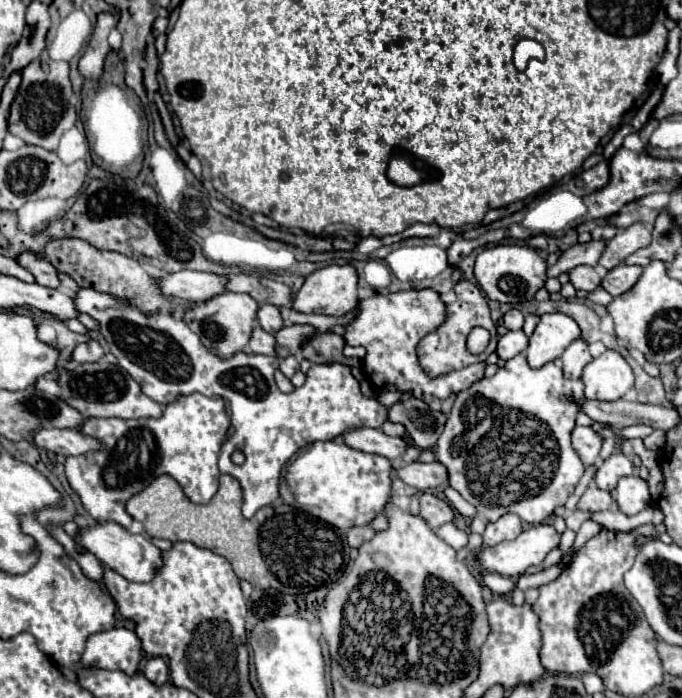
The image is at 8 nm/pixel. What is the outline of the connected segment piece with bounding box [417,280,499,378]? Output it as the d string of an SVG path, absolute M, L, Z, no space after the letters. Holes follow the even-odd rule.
M459 280L457 286L455 286L455 294L457 294L457 300L453 304L447 304L447 318L443 322L443 326L439 326L439 330L427 334L421 338L419 346L417 346L417 356L419 356L419 364L421 368L425 370L427 376L431 378L437 378L441 374L449 374L449 372L455 372L455 370L461 370L465 366L471 366L475 362L485 362L485 358L495 352L497 348L497 340L499 340L499 334L495 332L495 324L489 316L489 306L487 306L487 300L485 296L481 294L481 290L469 282L469 280ZM475 326L481 326L481 328L487 328L491 332L491 342L487 346L487 350L479 356L473 356L467 352L465 348L465 340L467 340L467 334L471 332L471 328Z

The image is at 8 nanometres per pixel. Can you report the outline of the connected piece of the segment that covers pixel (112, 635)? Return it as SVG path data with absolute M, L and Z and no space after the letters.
M113 628L91 634L85 642L81 656L83 668L121 670L125 674L137 674L141 662L141 642L133 630Z

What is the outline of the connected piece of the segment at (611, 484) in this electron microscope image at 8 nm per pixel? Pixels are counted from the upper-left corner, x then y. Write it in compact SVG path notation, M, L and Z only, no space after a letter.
M615 452L607 460L603 460L603 464L599 466L599 470L595 474L595 484L601 490L609 490L611 492L617 486L619 478L631 476L633 472L635 472L635 468L633 468L631 458L621 454L621 452Z

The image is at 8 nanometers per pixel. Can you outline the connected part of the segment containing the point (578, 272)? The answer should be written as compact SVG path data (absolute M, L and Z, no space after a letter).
M575 266L575 270L569 270L569 282L577 288L577 290L585 290L591 292L599 286L601 276L595 272L595 268L591 266Z

